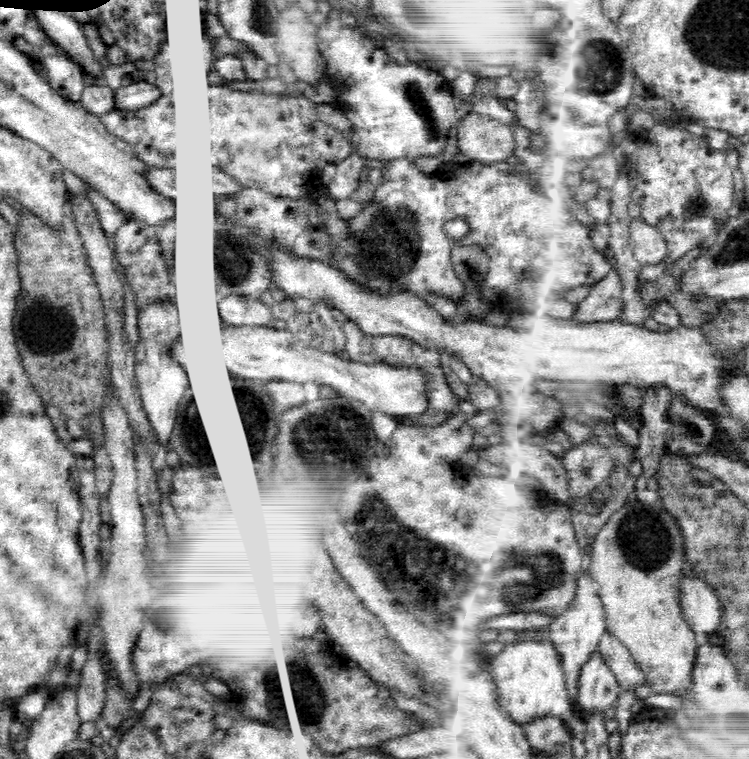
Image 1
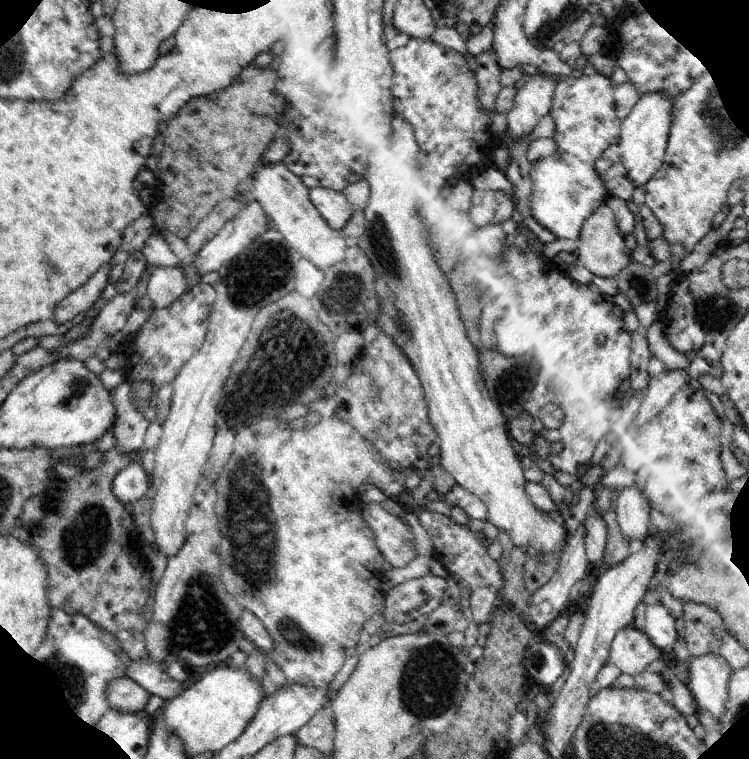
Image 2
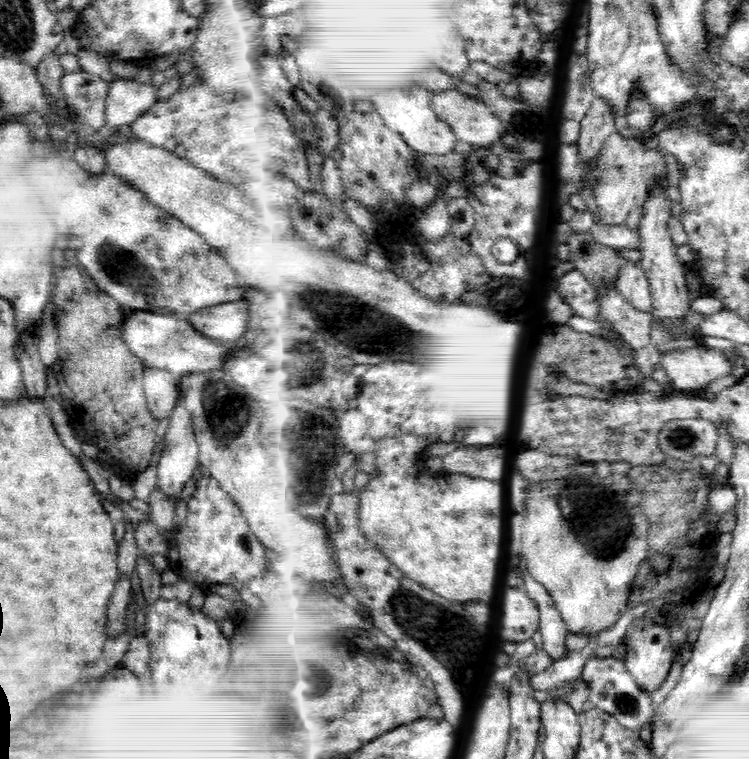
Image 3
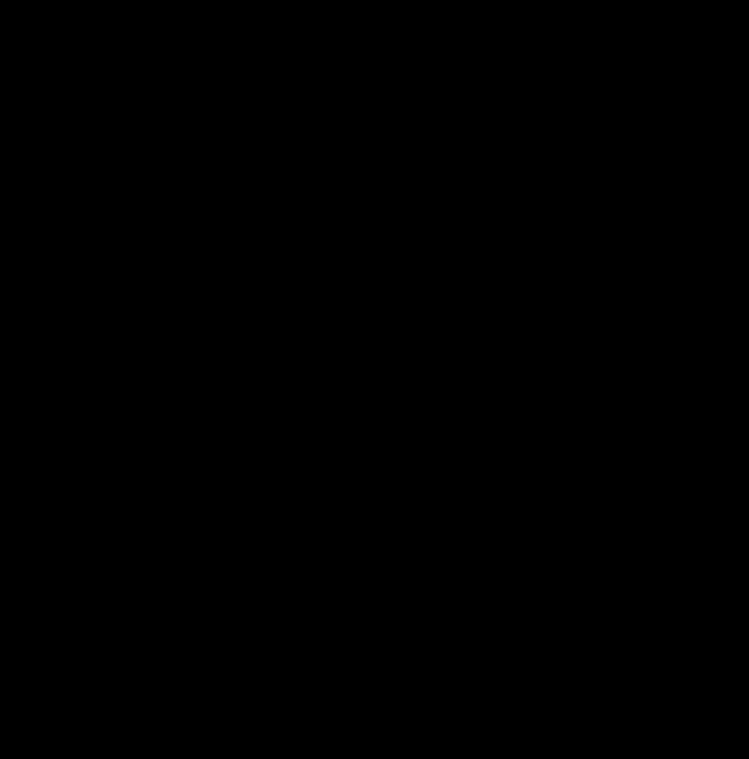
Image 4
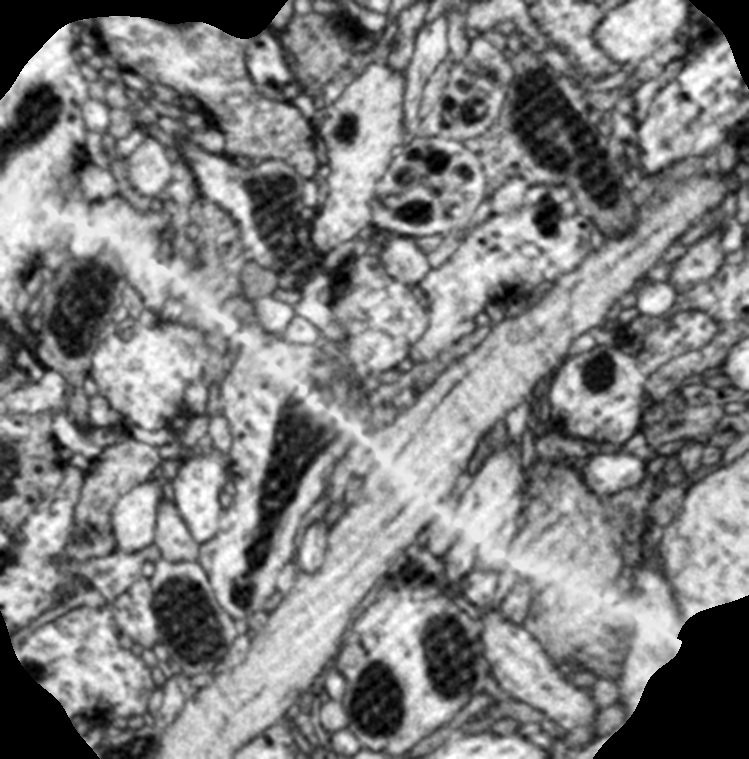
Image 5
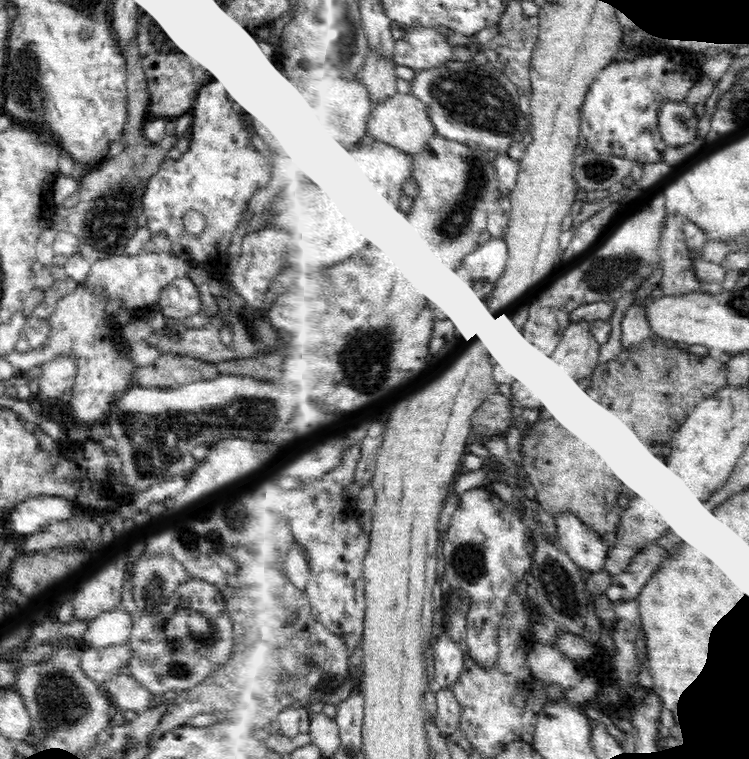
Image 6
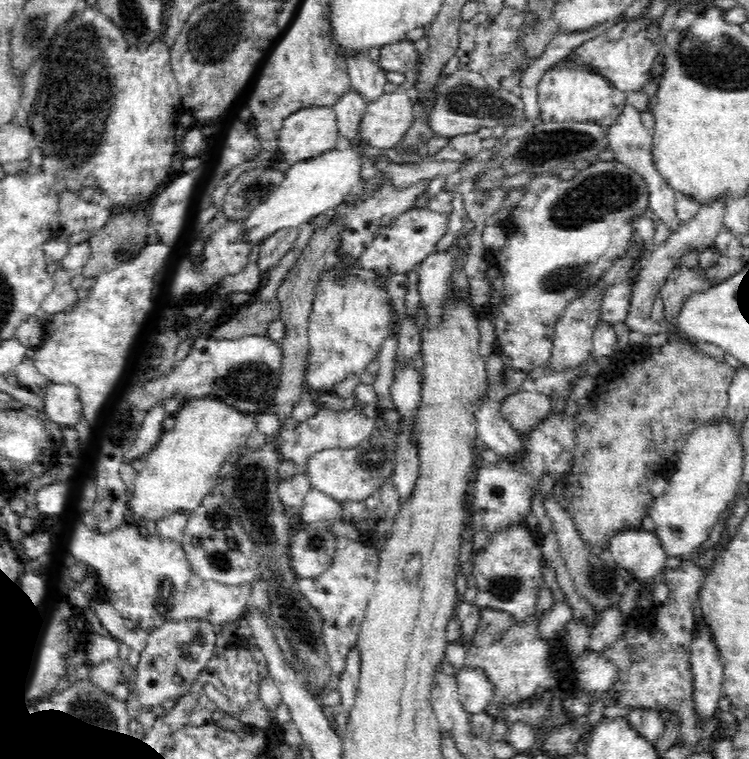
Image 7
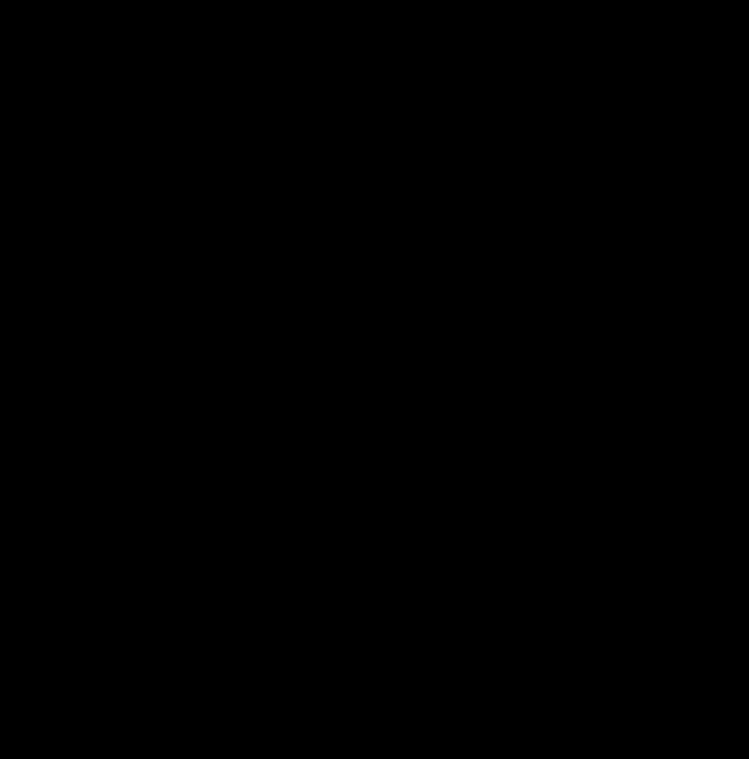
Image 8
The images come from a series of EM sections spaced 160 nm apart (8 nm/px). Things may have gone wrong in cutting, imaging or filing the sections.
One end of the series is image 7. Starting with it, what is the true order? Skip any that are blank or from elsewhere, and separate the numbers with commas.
7, 6, 5, 3, 2, 1

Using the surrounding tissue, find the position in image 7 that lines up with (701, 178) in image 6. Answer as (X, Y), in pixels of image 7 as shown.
(694, 172)

